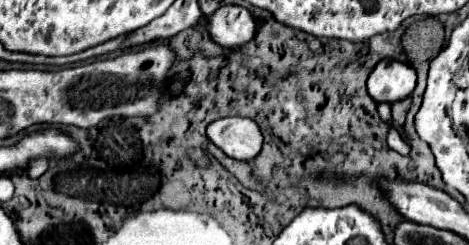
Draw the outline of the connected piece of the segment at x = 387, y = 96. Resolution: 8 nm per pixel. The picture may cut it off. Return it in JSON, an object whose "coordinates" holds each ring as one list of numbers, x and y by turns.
{"coordinates":[[380,61,368,79,368,93,376,103,396,103,416,89,416,71,400,61]]}

